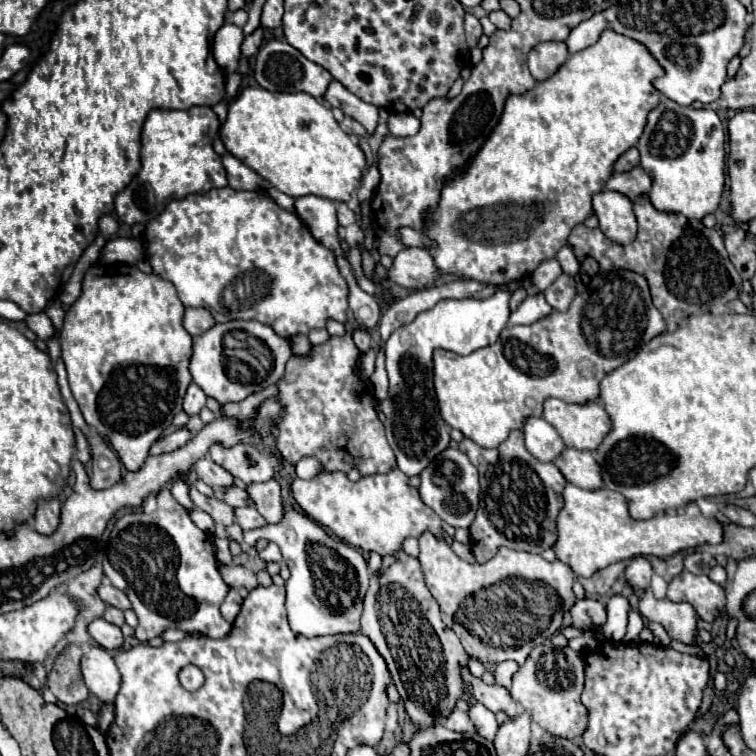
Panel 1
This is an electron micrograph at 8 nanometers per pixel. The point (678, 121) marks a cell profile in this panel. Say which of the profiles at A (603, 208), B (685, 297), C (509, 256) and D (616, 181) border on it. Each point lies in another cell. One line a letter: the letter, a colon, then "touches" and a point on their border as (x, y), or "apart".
A: apart
B: touches (671, 212)
C: touches (647, 120)
D: touches (648, 176)

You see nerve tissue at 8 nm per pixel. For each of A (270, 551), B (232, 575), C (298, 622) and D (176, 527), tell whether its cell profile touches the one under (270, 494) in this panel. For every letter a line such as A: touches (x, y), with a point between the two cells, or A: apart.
A: apart
B: apart
C: touches (282, 517)
D: apart

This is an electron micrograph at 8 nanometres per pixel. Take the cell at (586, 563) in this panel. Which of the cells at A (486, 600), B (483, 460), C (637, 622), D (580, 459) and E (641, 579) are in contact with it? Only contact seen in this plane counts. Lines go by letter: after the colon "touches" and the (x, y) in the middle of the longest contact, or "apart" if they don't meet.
A: touches (568, 566)
B: touches (558, 515)
C: apart
D: touches (584, 488)
E: touches (636, 556)

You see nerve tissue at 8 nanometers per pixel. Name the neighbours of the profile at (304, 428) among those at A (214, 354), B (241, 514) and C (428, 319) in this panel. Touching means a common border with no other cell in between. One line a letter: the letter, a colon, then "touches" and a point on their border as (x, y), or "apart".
A: touches (284, 369)
B: apart
C: touches (389, 444)

